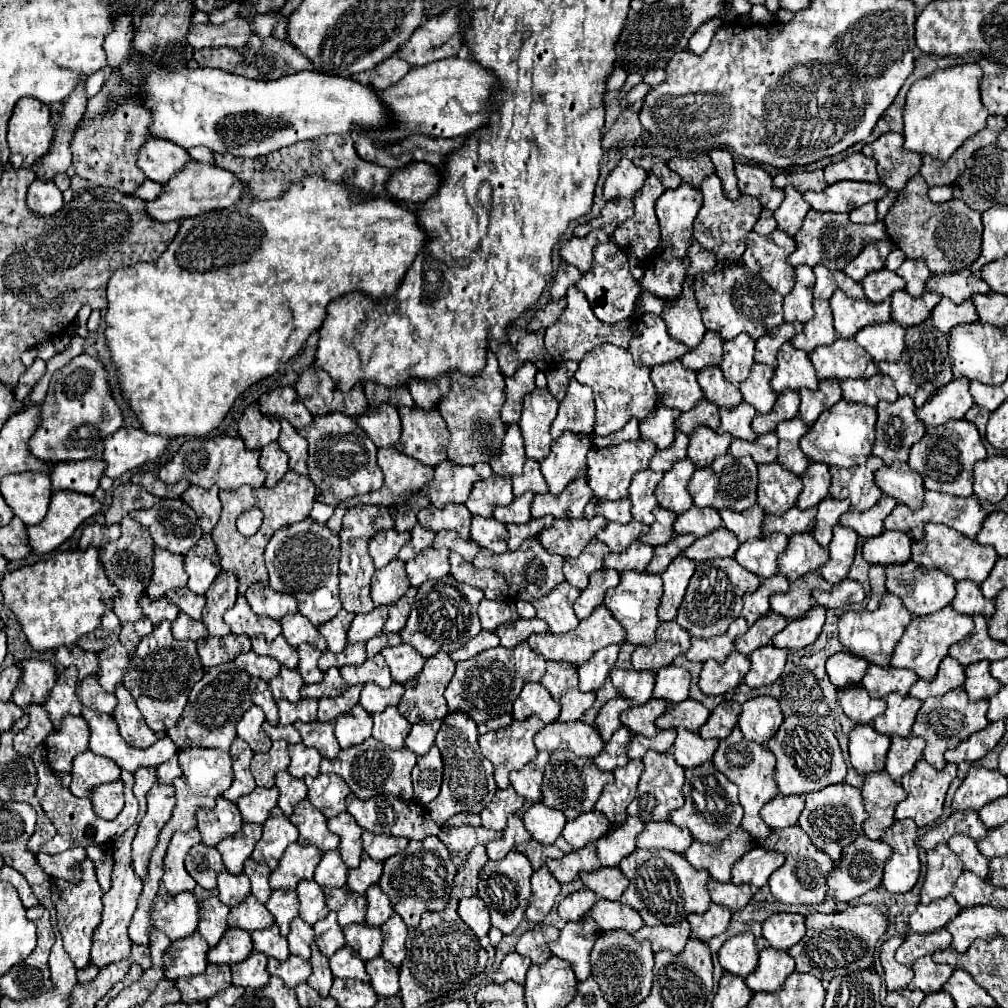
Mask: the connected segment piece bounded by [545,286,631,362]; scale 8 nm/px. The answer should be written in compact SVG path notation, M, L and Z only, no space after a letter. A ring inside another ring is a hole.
M571 286L567 290L567 308L561 314L561 318L557 320L557 324L549 326L545 332L545 348L547 352L553 356L555 362L567 362L567 360L575 360L579 362L589 350L593 350L599 344L611 342L615 346L627 348L629 340L631 340L631 324L627 320L617 322L617 324L603 324L601 320L597 320L597 316L593 314L587 298L583 292L579 292L575 286Z

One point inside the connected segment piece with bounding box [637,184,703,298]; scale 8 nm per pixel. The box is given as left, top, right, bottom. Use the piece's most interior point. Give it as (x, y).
(666, 269)

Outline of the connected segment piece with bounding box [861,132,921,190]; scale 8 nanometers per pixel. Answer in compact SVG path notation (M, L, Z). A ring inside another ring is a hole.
M887 132L873 144L863 146L861 150L867 158L877 160L877 172L881 182L893 190L901 190L919 172L921 166L921 156L903 150L901 144L901 134Z

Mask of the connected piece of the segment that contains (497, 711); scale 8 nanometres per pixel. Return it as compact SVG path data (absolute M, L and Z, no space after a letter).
M521 642L513 650L497 646L457 664L457 670L445 690L447 706L451 712L463 712L475 724L481 724L497 716L511 714L513 702L517 700L523 684L539 682L543 674L545 674L545 658L539 652L533 652L527 646L527 642Z

